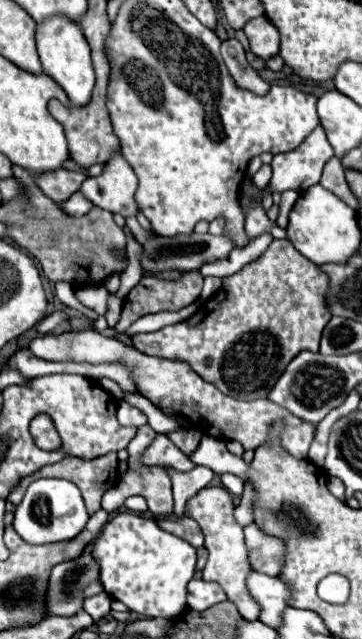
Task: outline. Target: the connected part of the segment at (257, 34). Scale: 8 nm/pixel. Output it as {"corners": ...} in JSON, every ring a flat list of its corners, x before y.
{"corners":[[266,16,254,18,244,26,244,32,250,40,250,50,260,56,262,60,268,60,278,54,280,48,280,34,278,30,270,24]]}

